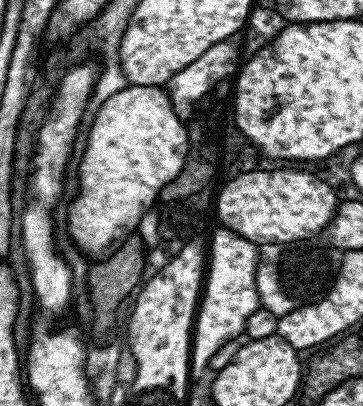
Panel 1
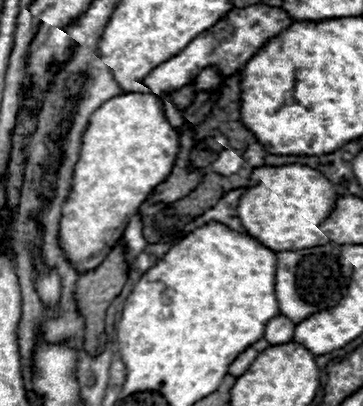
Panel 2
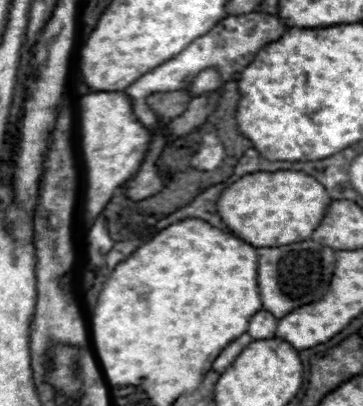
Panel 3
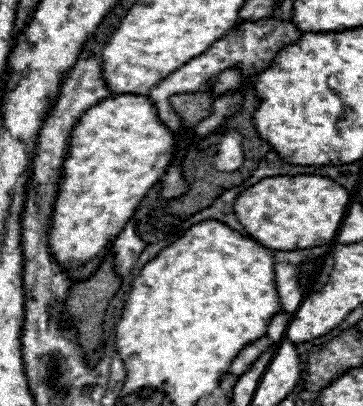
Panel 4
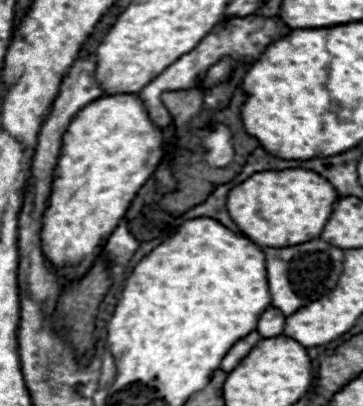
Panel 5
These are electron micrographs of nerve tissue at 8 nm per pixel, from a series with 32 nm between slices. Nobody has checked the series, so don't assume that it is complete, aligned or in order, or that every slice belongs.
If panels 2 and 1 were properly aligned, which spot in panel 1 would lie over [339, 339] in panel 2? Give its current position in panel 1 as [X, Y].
[321, 333]

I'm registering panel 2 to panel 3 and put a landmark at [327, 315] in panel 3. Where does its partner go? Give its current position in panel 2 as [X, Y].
[344, 319]

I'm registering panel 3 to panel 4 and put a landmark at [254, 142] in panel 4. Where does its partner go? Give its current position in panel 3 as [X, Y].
[233, 138]

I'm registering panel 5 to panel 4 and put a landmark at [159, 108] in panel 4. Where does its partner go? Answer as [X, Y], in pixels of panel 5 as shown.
[152, 105]

